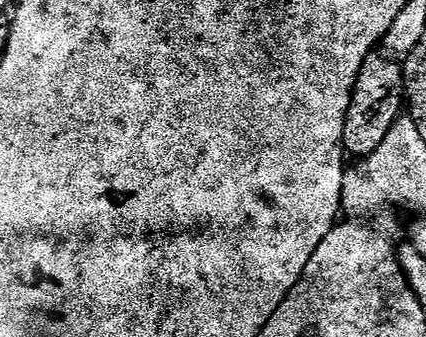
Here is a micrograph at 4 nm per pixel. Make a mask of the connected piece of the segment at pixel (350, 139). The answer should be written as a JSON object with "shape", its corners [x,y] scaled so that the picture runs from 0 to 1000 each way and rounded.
{"shape":[[[880,151],[854,175],[822,285],[817,341],[808,365],[803,439],[831,472],[857,472],[901,424],[901,401],[911,401],[948,323],[948,255],[944,249],[944,193],[927,172]]]}

